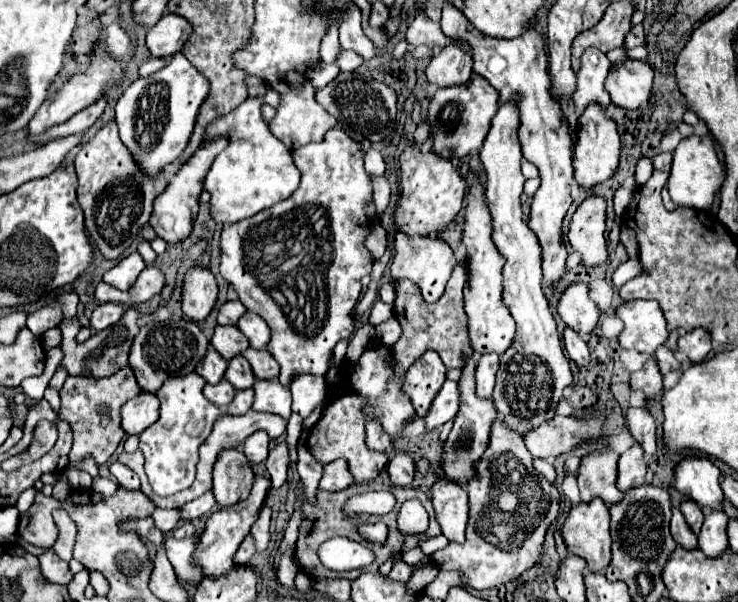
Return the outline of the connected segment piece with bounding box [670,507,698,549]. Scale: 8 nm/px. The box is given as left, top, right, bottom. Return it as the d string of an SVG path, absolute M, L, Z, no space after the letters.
M678 507L672 509L672 521L670 521L670 531L674 541L682 547L682 549L696 549L698 547L698 537L690 531L690 527L686 525L682 513Z

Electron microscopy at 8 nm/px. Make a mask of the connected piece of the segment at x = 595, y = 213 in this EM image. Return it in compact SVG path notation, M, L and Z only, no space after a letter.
M588 197L572 215L570 245L582 255L584 267L596 267L608 261L606 251L606 203L602 197Z

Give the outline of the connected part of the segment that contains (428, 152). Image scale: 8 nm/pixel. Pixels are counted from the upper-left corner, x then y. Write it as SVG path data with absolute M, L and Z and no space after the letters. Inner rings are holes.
M406 145L404 153L400 155L400 169L402 169L402 195L398 201L398 209L394 213L398 231L406 235L432 235L438 237L442 229L456 217L462 209L464 199L464 181L458 173L458 165L454 161L442 161L430 145L414 147Z

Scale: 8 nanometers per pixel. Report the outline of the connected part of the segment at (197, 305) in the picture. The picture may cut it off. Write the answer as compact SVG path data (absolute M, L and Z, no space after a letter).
M194 267L186 273L182 289L182 309L192 321L204 321L214 309L218 285L210 269Z

